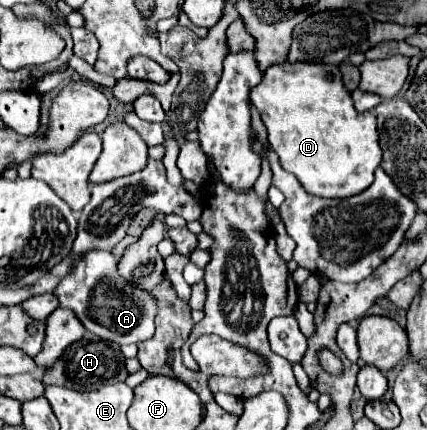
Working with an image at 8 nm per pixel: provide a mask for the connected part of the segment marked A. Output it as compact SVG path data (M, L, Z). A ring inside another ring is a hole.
M86 253L82 259L76 259L72 273L60 281L54 295L58 297L60 307L72 309L90 333L104 337L106 341L116 341L118 345L138 343L154 333L156 303L150 293L138 291L134 285L124 283L124 279L116 273L116 261L118 257L112 253Z

